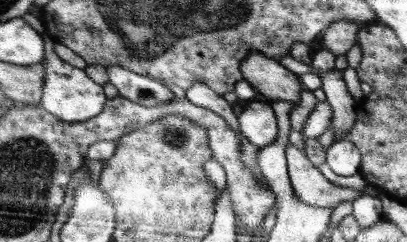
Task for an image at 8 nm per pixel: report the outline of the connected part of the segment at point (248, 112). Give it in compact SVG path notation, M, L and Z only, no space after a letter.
M250 101L239 113L239 131L258 149L273 145L278 137L278 126L275 112L265 102Z

